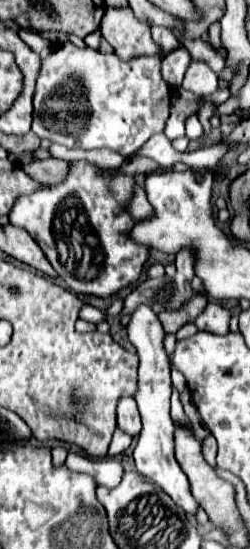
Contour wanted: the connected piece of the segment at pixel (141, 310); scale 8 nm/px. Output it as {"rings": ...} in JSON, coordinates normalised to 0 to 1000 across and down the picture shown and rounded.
{"rings":[[[556,554],[532,565],[532,572],[516,576],[516,590],[508,590],[508,616],[548,634],[548,645],[556,645],[556,674],[548,674],[556,710],[540,714],[532,725],[564,750],[572,783],[556,794],[556,809],[540,816],[540,849],[564,867],[580,867],[612,882],[644,885],[740,933],[780,936],[788,914],[756,893],[748,867],[732,863],[732,856],[716,856],[716,845],[700,842],[700,776],[692,776],[684,754],[676,754],[684,667],[676,667],[668,641],[652,634],[660,605],[644,597],[628,572],[596,557]]]}

